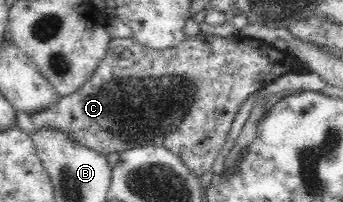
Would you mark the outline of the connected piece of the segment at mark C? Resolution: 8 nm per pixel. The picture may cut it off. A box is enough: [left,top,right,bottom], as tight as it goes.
[16,31,298,176]

